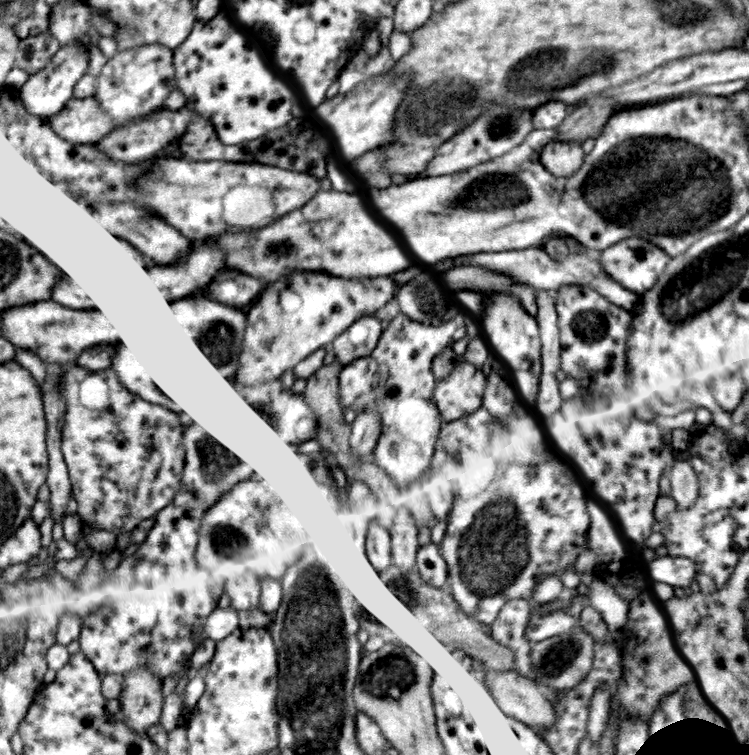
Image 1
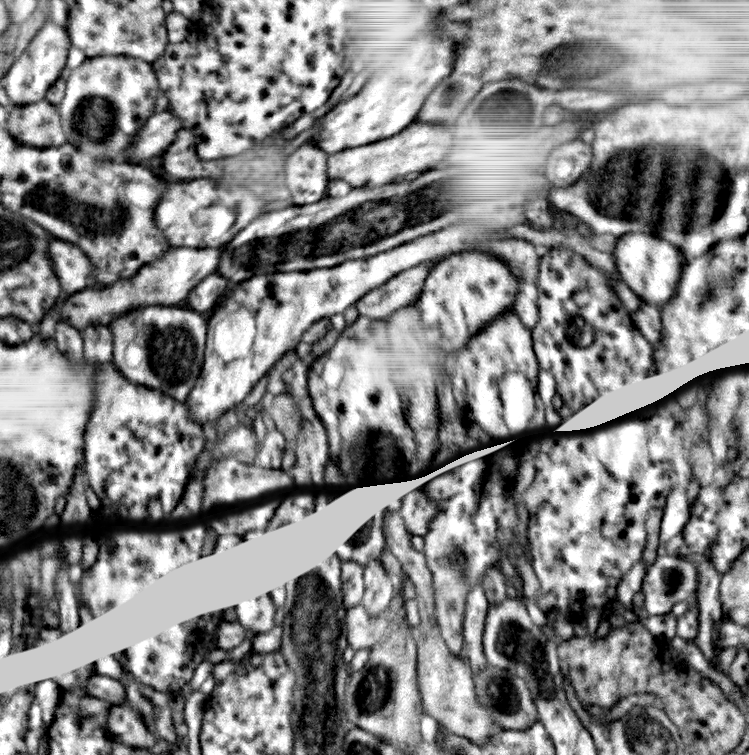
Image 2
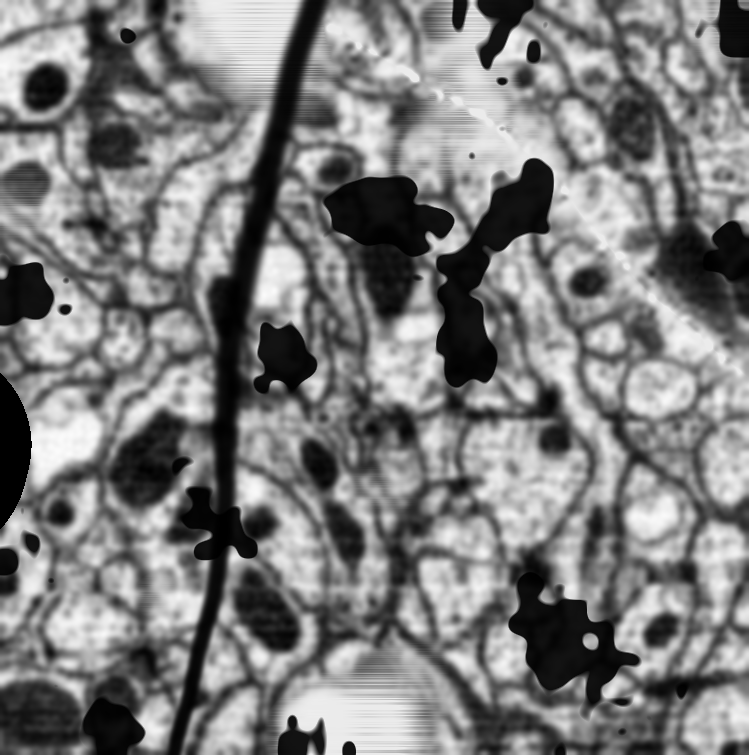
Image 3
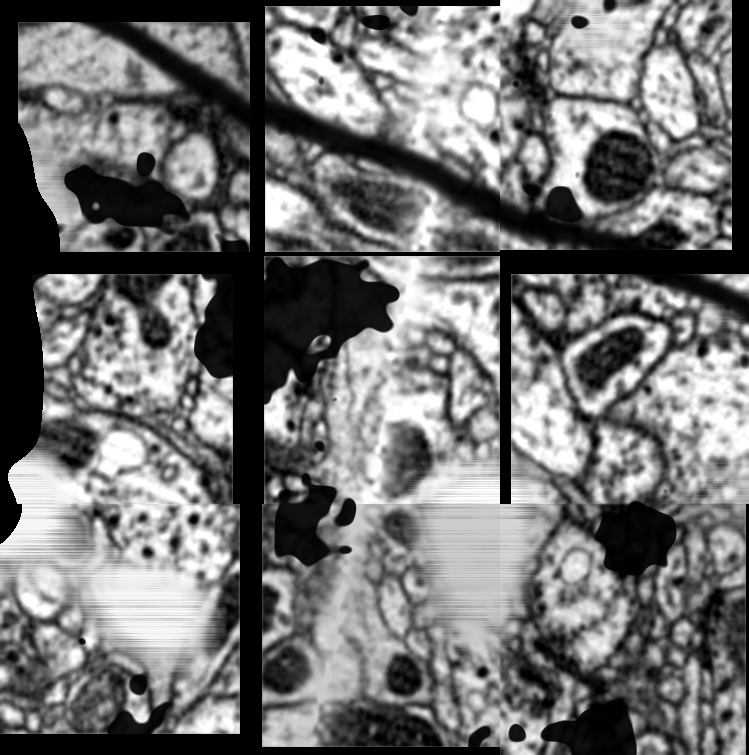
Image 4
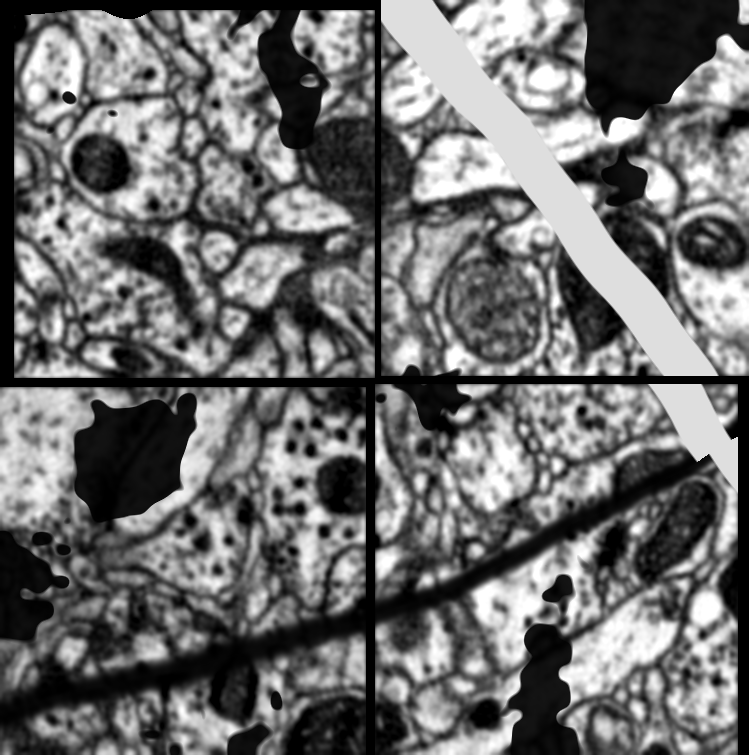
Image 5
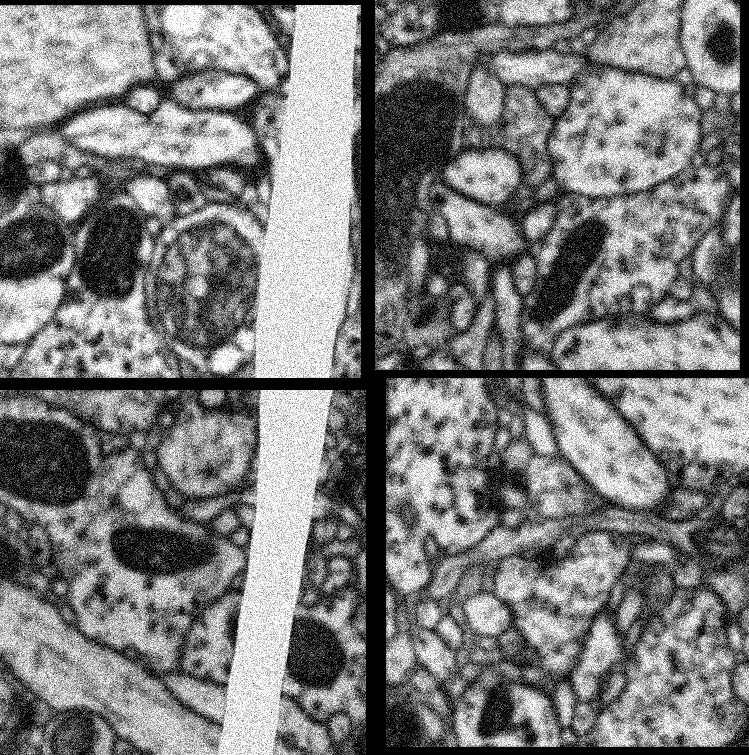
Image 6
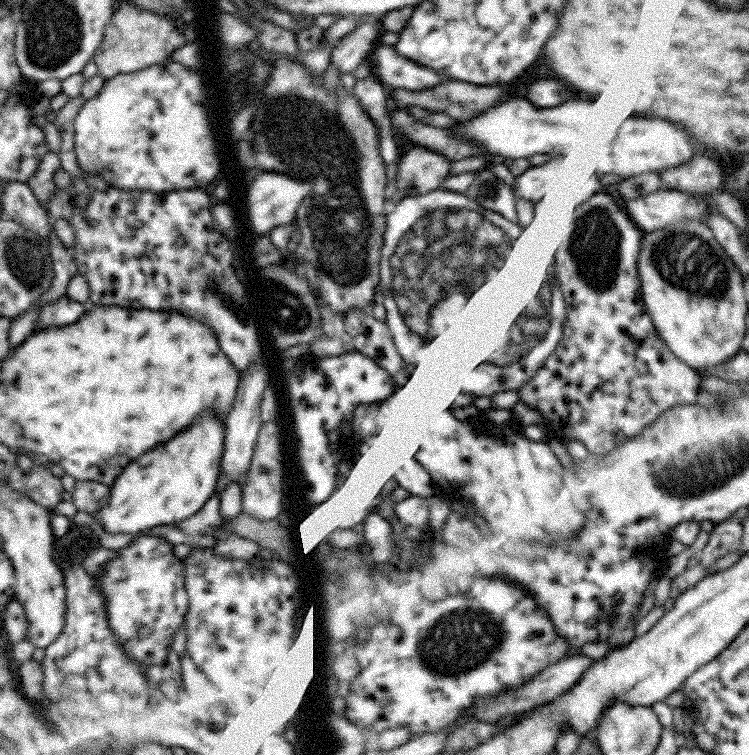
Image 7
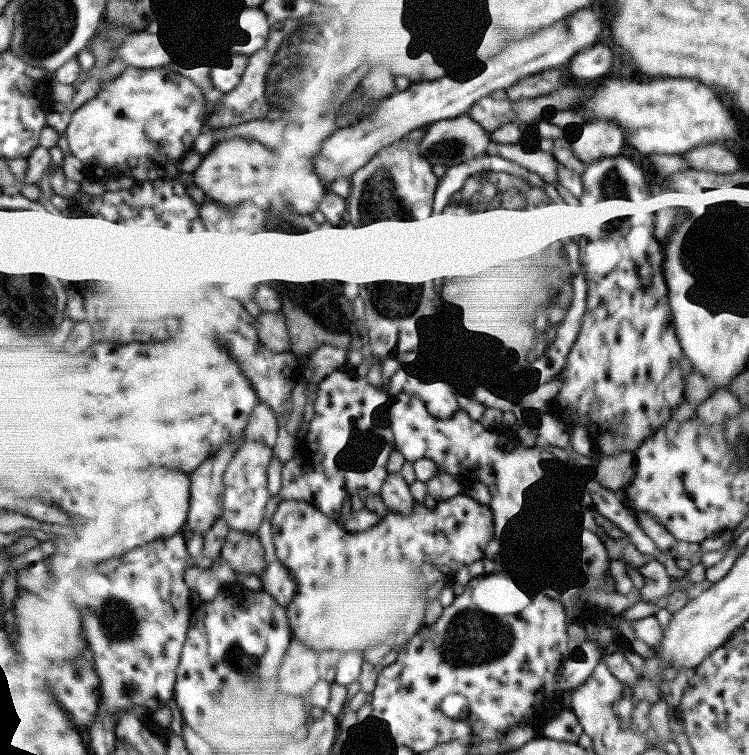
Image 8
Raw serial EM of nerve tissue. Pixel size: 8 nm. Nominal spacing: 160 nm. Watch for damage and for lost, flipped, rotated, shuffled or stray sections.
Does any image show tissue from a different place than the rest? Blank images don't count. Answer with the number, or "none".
3

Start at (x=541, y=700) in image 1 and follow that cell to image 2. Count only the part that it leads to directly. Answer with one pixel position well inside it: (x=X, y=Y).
(x=446, y=686)

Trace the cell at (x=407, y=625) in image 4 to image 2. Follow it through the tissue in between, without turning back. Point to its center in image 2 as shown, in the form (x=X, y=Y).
(x=378, y=592)

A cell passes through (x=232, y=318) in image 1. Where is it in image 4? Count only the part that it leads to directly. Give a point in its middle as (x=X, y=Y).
(x=612, y=361)

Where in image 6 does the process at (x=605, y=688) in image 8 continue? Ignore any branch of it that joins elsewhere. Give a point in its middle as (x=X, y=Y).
(x=79, y=746)

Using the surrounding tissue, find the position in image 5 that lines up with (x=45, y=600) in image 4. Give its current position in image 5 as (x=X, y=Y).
(x=667, y=628)

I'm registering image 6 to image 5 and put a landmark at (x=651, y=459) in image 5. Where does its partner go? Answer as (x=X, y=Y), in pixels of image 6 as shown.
(x=45, y=427)

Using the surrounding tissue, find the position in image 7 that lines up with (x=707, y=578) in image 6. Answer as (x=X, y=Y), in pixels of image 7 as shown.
(x=87, y=580)

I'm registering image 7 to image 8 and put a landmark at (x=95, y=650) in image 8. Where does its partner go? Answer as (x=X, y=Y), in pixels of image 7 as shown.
(x=92, y=637)

